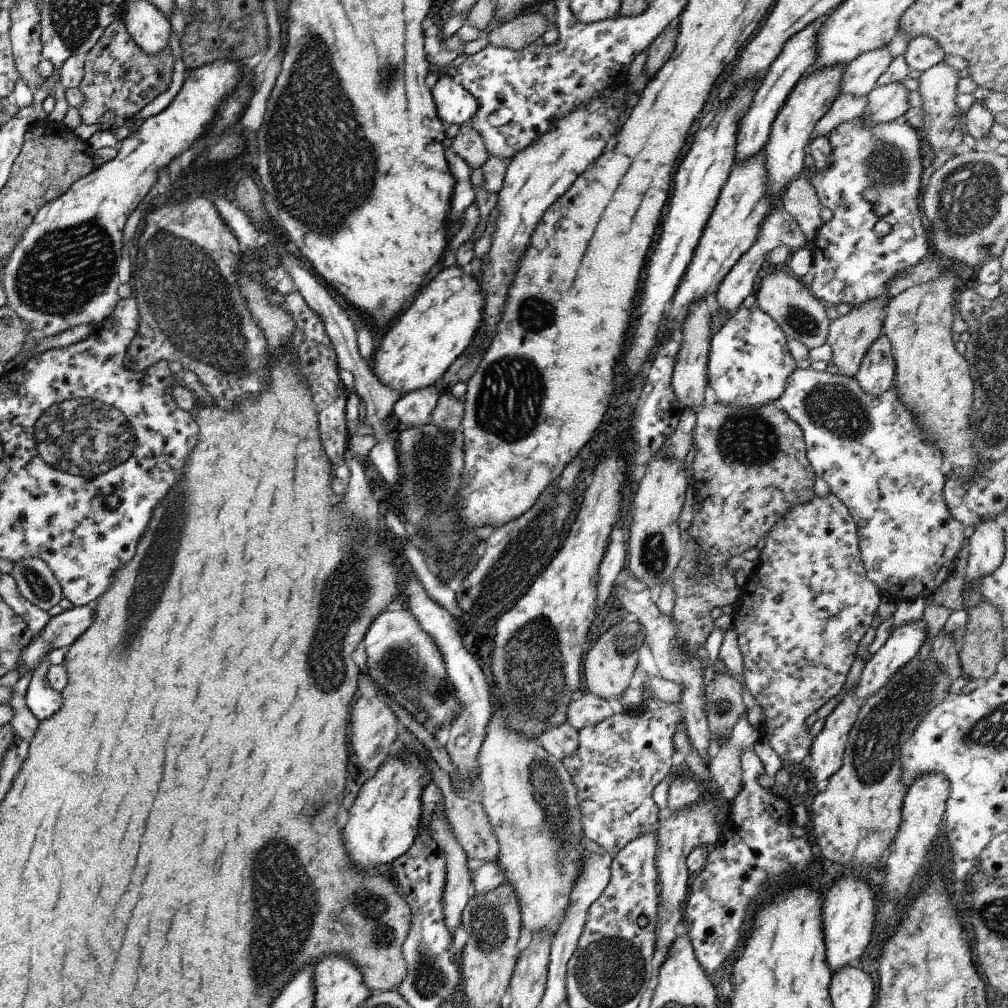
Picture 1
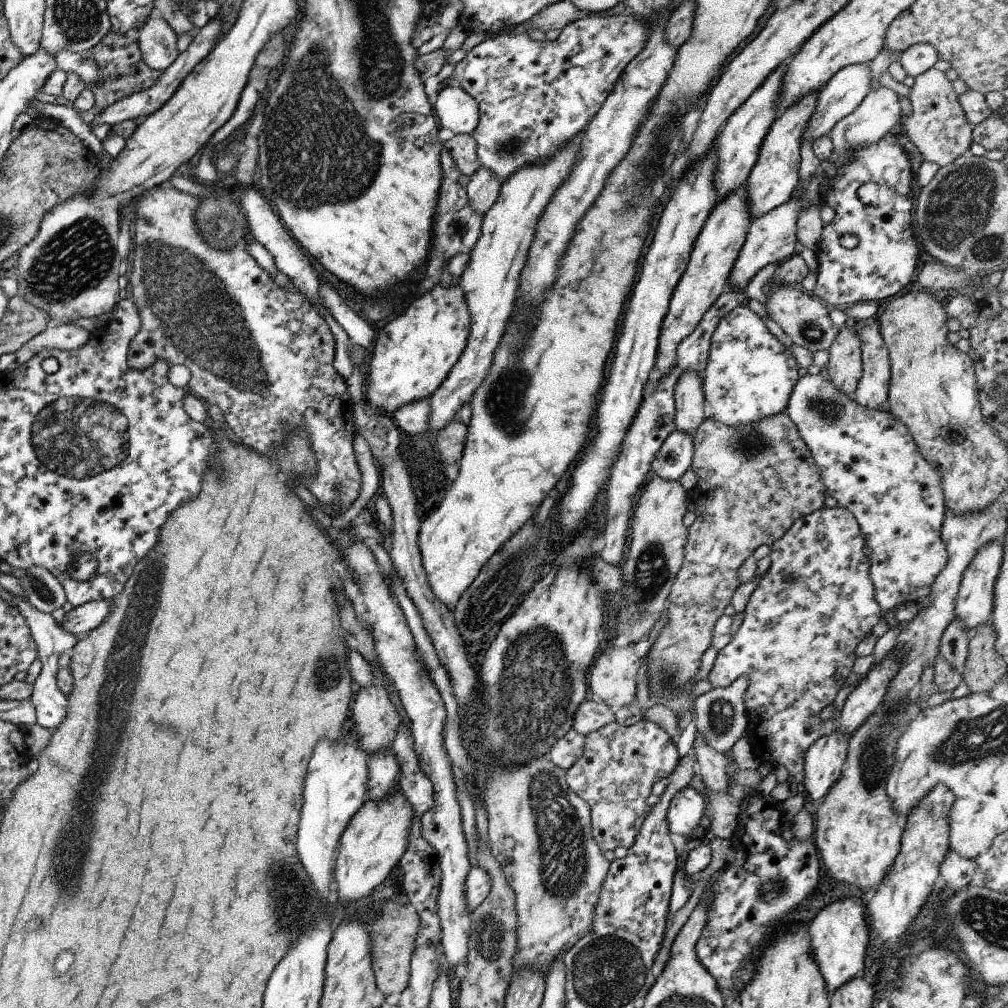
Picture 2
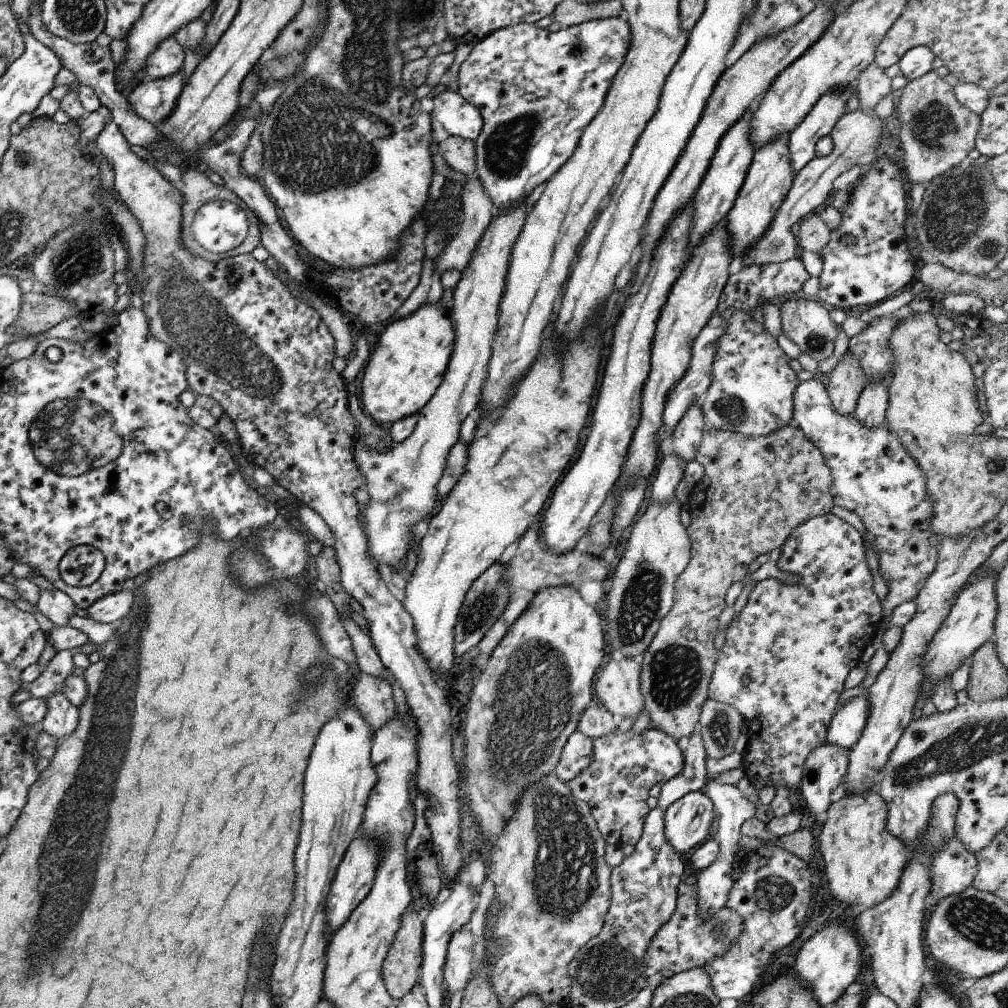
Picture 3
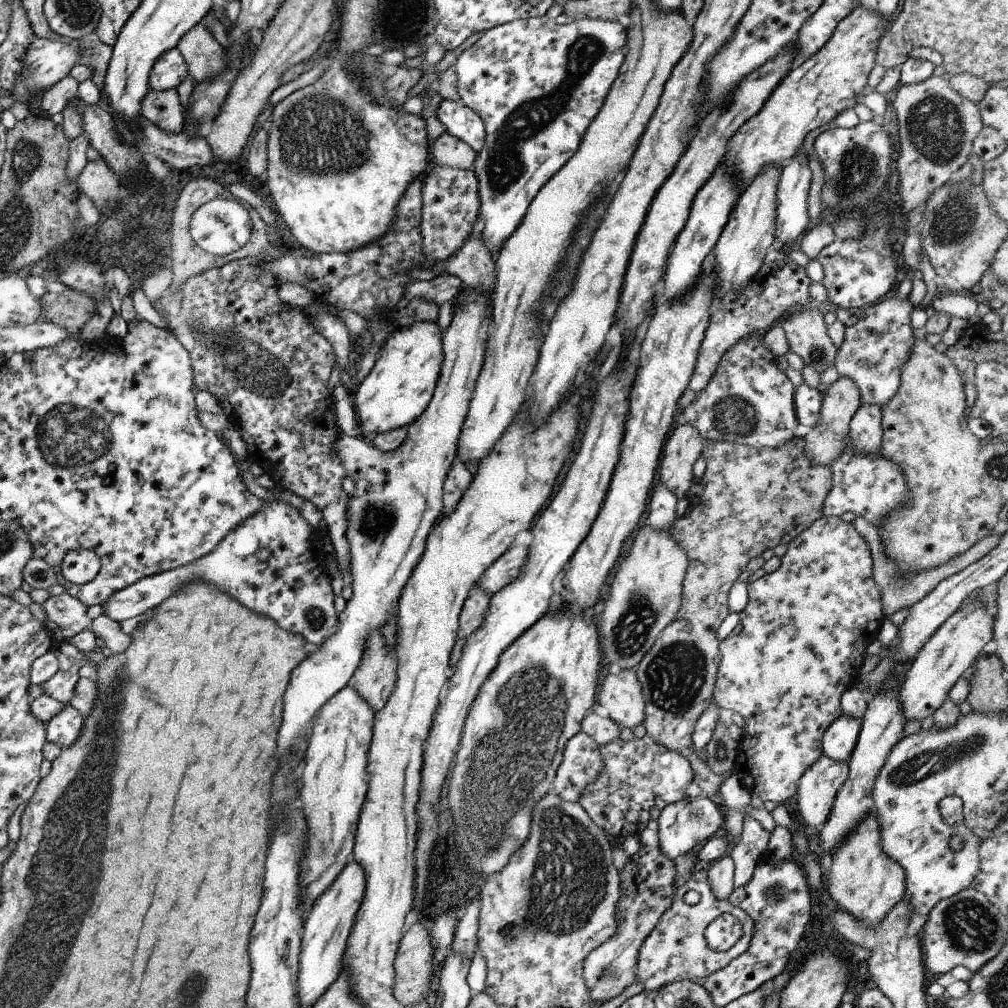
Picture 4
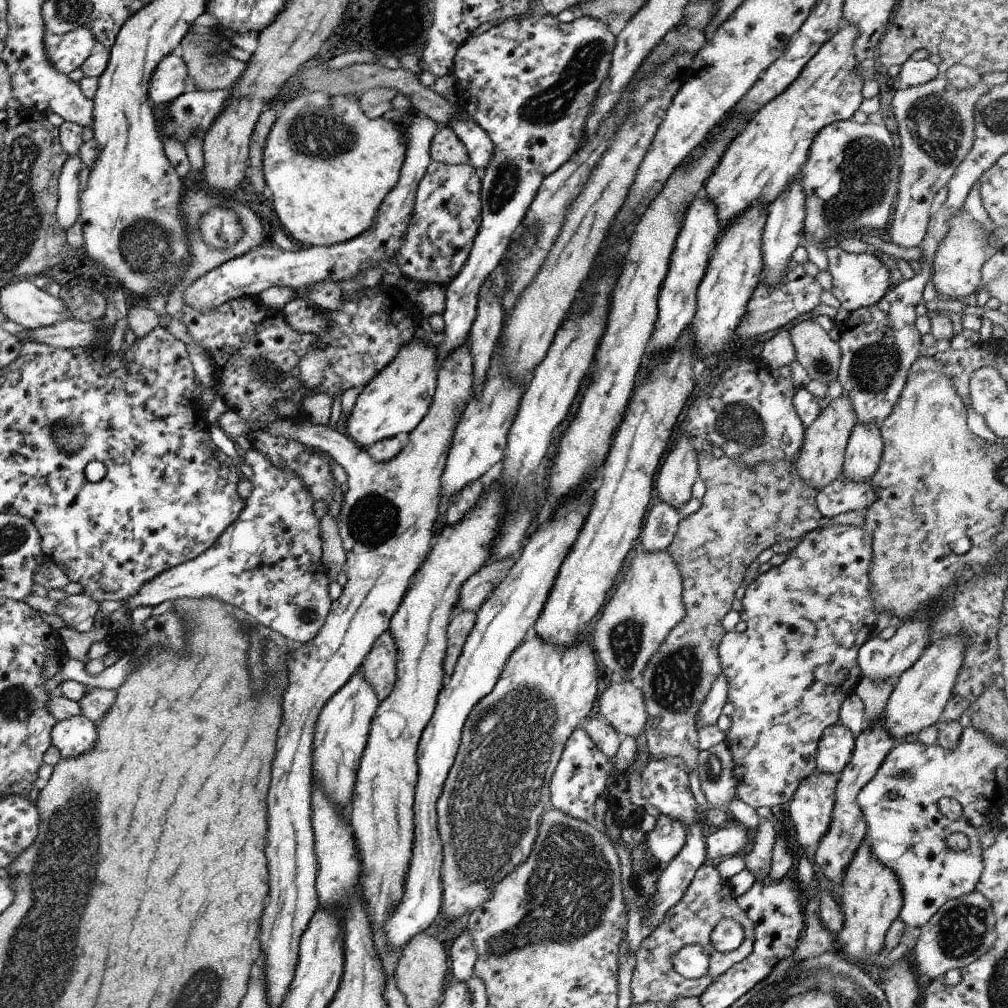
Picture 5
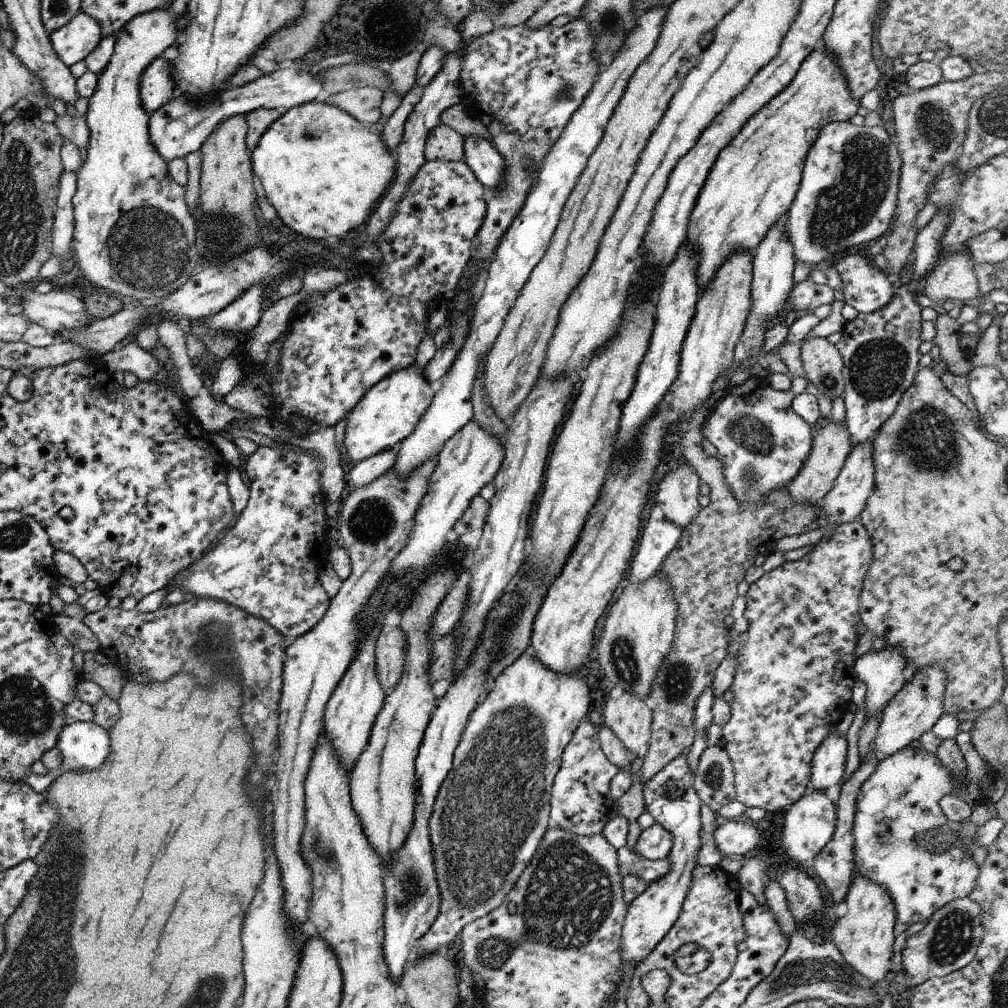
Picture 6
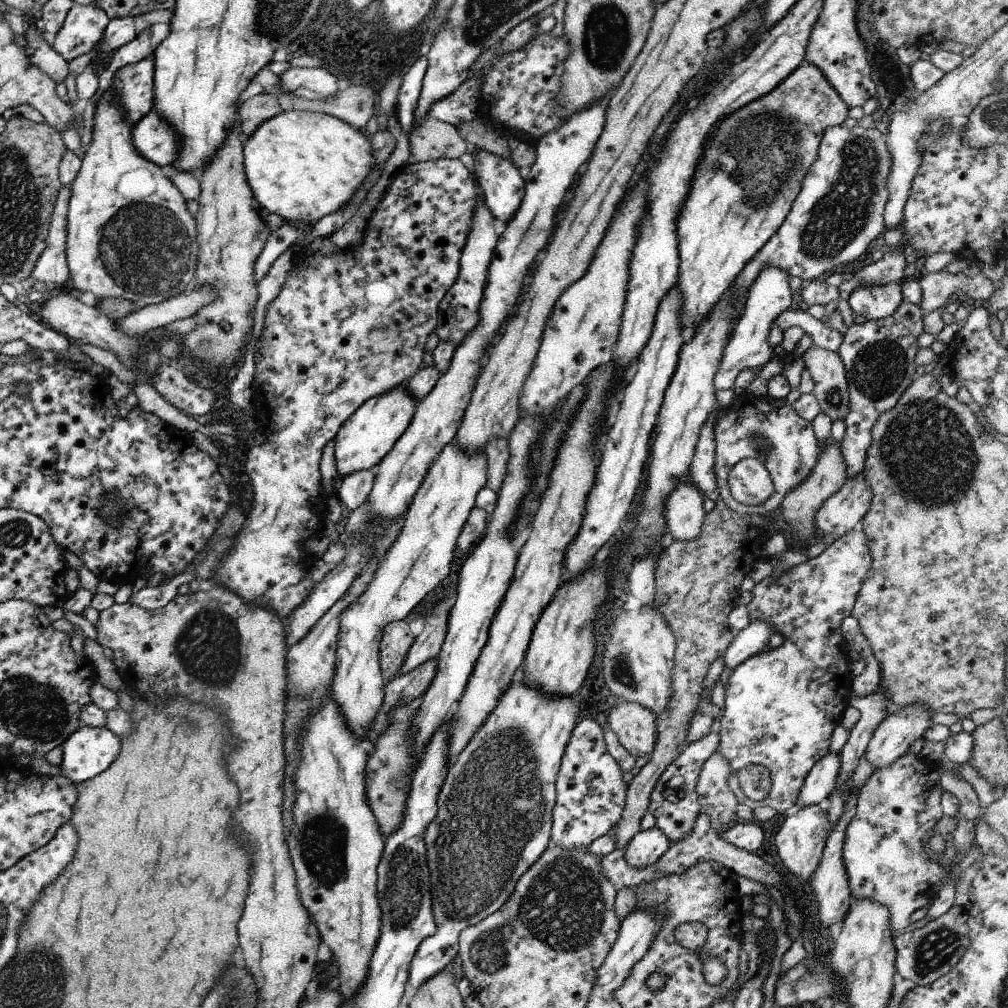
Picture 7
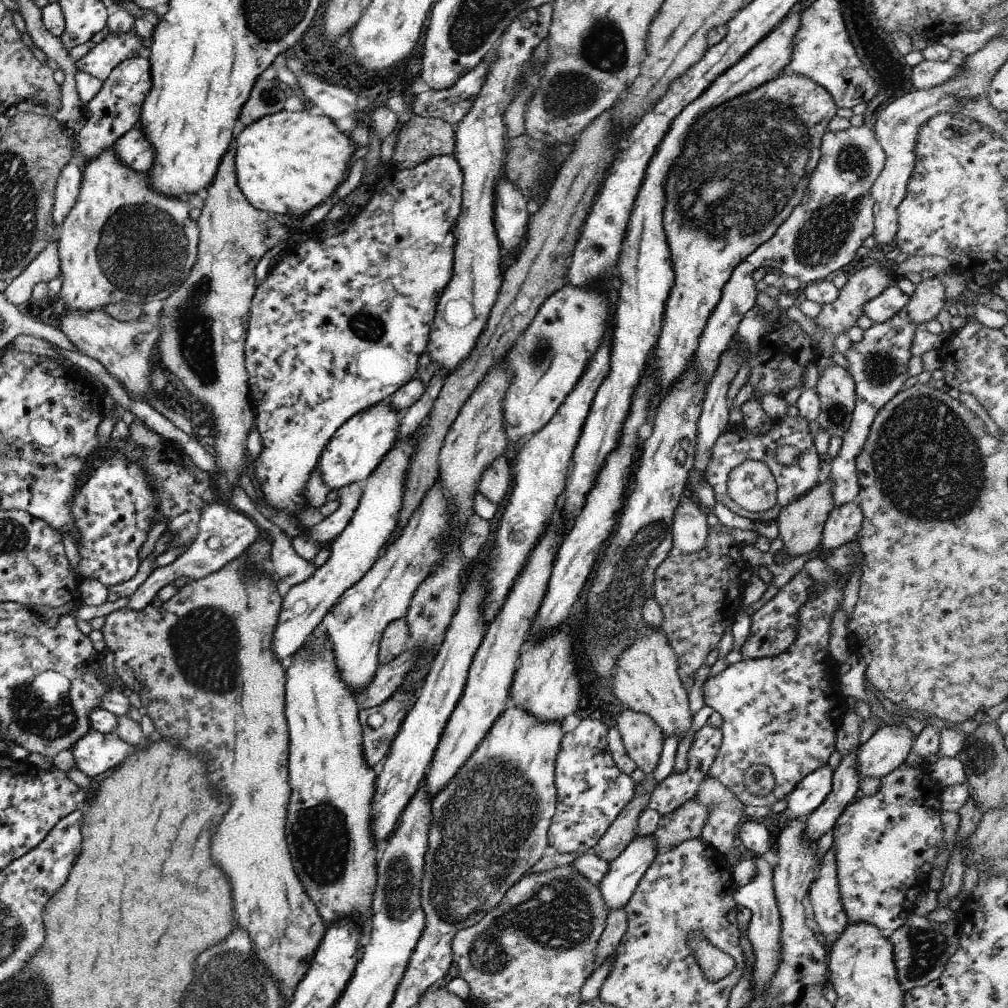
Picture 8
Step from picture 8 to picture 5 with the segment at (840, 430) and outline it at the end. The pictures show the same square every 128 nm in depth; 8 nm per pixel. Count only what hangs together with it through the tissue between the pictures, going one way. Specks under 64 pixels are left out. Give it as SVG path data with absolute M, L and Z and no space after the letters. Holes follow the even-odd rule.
M811 315L810 319L794 324L788 333L794 348L795 360L805 369L811 380L818 380L826 385L830 380L836 380L840 363L840 348L837 342L827 335L827 330L819 324L818 319Z

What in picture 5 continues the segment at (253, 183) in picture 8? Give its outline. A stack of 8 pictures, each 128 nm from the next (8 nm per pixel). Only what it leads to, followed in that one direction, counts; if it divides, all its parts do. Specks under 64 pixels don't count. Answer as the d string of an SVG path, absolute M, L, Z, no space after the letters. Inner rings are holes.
M309 91L292 95L288 99L284 99L283 110L281 116L277 116L275 122L271 125L269 134L266 136L264 147L262 150L262 173L266 188L266 195L269 196L273 210L283 230L290 238L307 244L311 247L328 247L337 243L342 243L354 239L358 234L365 232L372 221L375 220L379 205L385 195L396 185L399 169L404 161L404 152L406 149L405 133L399 131L397 123L383 117L374 119L367 118L362 113L358 103L358 94L347 95L328 95L323 91Z

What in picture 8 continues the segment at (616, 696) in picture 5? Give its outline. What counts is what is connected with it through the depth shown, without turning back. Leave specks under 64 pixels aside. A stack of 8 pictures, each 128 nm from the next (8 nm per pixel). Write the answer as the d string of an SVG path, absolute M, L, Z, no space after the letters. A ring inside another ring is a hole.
M625 709L616 716L615 728L620 734L627 756L643 774L651 775L658 764L664 736L650 716Z

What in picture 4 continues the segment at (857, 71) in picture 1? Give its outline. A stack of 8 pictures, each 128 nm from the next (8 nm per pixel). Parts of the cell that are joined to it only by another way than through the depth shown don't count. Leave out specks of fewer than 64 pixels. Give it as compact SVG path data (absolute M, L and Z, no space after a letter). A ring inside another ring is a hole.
M797 149L796 153L789 158L788 163L783 165L780 179L776 190L775 209L775 245L780 250L793 247L797 243L800 234L807 230L807 189L811 180L811 170L807 165L807 155L803 149Z

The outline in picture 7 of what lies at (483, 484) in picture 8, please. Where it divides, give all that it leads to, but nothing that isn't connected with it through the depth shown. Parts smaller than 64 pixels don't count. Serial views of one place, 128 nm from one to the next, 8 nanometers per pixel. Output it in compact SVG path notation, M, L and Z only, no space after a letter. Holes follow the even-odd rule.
M493 437L482 448L487 459L487 482L485 487L497 492L506 473L508 453L507 438Z

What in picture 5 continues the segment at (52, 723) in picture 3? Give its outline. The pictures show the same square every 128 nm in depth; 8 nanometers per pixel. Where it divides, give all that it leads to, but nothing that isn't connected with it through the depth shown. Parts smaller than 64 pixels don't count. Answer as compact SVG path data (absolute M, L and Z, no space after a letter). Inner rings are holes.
M81 714L57 721L50 730L50 744L59 752L60 758L69 758L87 752L94 747L95 724Z

